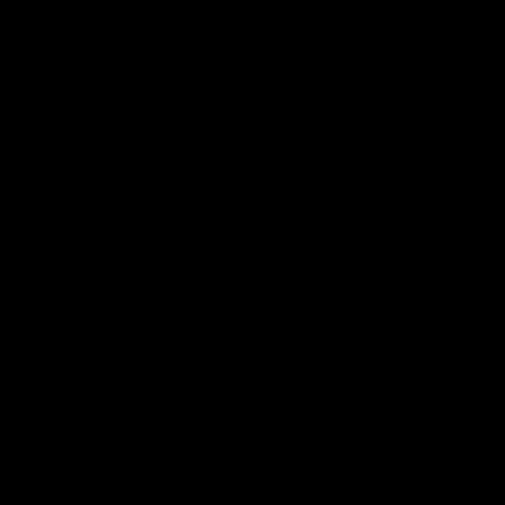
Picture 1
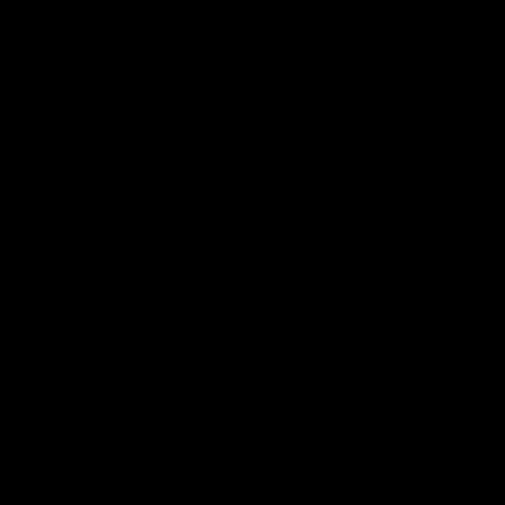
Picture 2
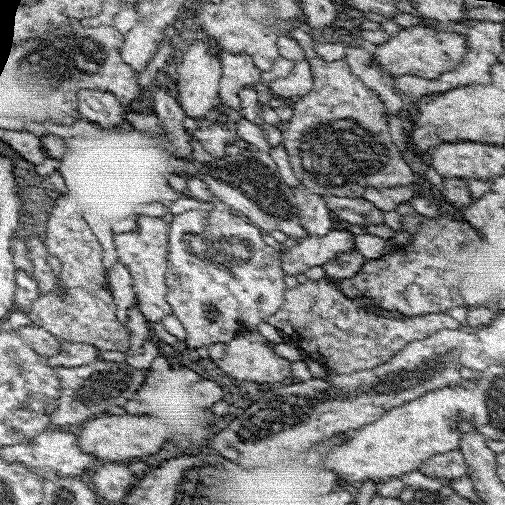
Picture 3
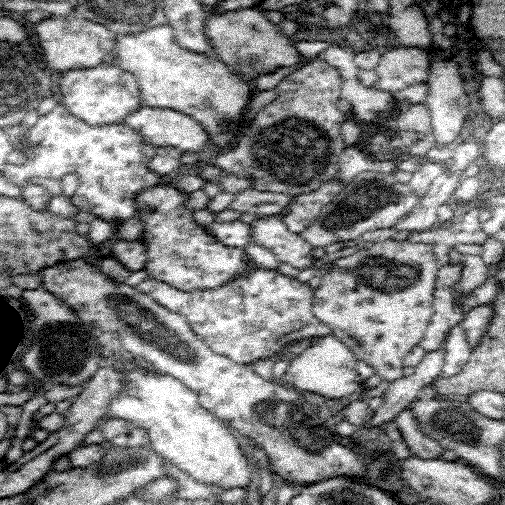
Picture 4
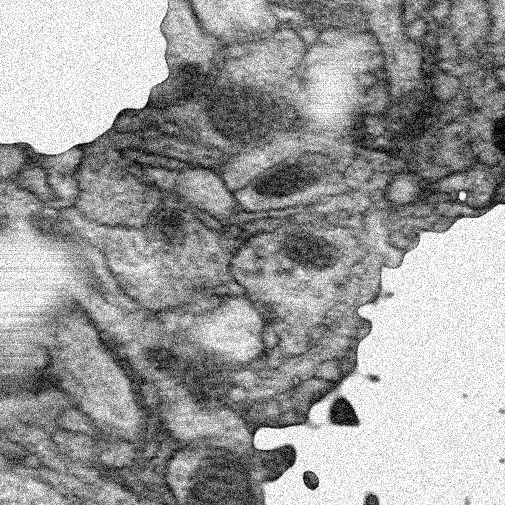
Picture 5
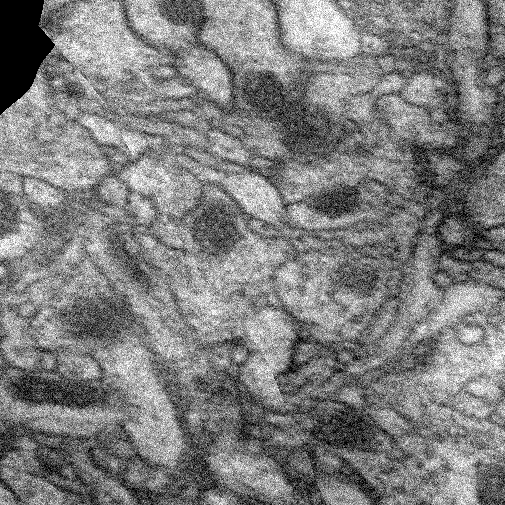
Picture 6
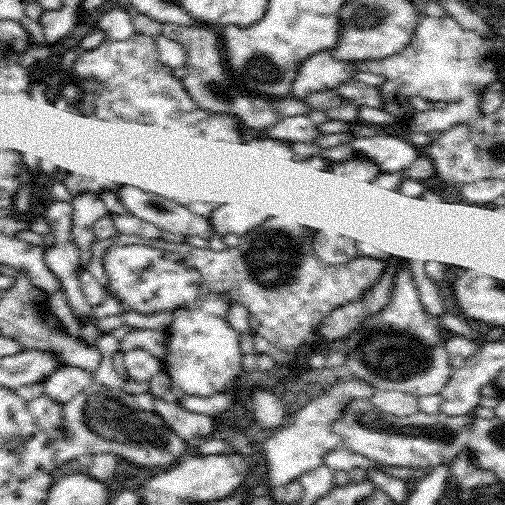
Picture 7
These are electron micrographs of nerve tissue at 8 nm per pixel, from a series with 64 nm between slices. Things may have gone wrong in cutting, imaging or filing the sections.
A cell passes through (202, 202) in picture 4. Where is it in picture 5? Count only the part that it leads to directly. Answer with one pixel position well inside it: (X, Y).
(124, 141)

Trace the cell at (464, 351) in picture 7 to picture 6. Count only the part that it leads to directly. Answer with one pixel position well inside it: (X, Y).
(12, 301)

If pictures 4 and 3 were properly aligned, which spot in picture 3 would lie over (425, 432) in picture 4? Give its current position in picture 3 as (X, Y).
(145, 395)

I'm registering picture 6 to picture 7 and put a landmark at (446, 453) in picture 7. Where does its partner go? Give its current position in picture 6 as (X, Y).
(19, 408)

